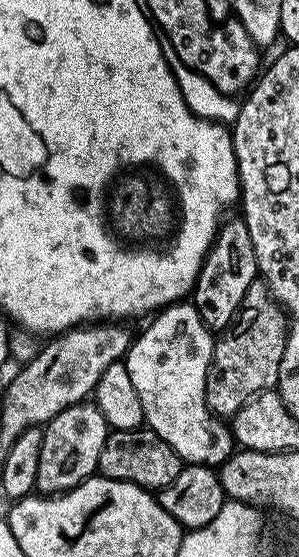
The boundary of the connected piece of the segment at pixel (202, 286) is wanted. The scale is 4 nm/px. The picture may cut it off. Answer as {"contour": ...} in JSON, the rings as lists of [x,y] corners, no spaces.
{"contour":[[[235,216],[221,220],[220,228],[216,231],[216,240],[204,257],[204,265],[190,294],[191,304],[195,305],[202,323],[209,331],[223,331],[232,324],[243,296],[250,285],[258,280],[254,243],[250,243],[250,231],[246,231],[243,216]]]}

